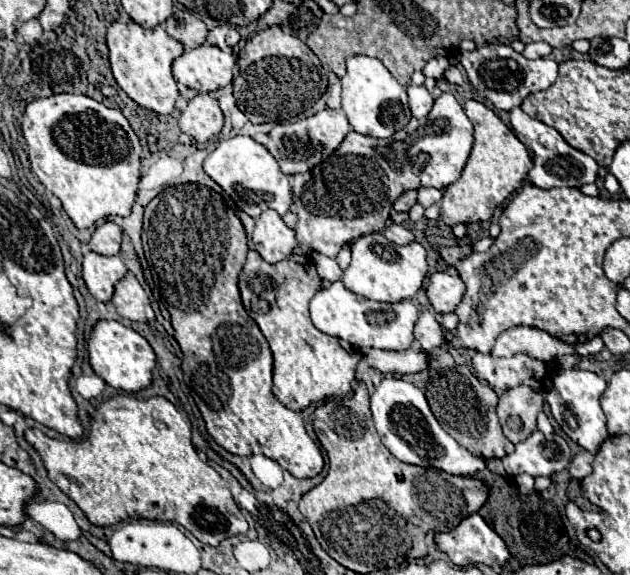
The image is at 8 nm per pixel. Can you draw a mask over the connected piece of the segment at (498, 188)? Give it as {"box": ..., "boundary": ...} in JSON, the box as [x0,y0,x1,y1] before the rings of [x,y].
{"box":[441,100,533,226],"boundary":[[[467,100],[465,114],[475,126],[475,144],[461,178],[455,184],[449,184],[443,192],[441,220],[447,226],[487,222],[493,216],[495,208],[521,186],[533,166],[527,148],[517,140],[513,130],[509,130],[491,108],[477,100]]]}

